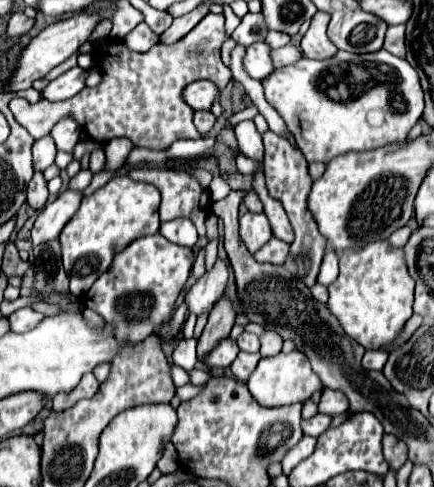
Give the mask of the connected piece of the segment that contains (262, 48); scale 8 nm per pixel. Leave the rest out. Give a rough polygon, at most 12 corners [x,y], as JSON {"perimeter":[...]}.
{"perimeter":[[257,42],[245,50],[243,68],[263,80],[273,72],[269,46]]}

